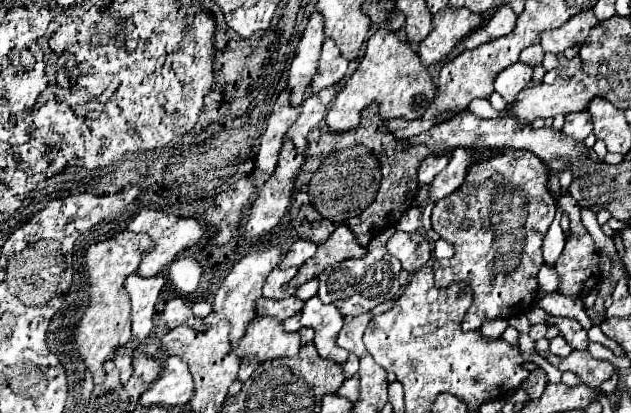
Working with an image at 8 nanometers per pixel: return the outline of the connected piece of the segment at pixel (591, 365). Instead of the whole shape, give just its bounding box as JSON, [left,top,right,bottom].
[547,350,615,388]

